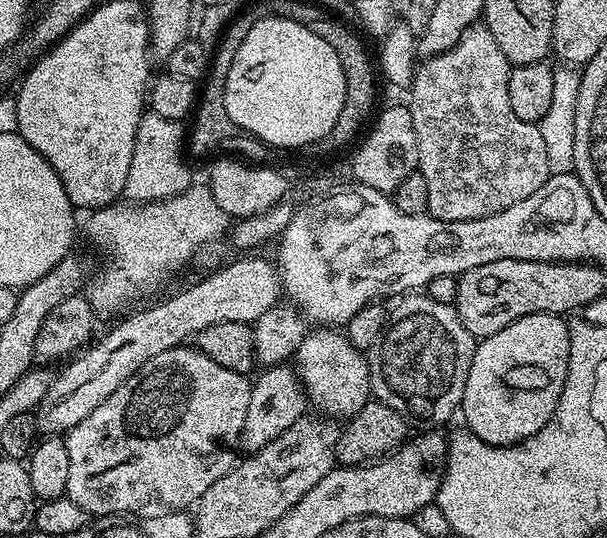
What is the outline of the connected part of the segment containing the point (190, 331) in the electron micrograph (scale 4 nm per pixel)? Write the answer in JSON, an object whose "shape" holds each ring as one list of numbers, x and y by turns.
{"shape":[[238,259,204,276,199,283,169,295,119,318,99,343,91,342,61,368,63,371,59,375,51,378,48,393,44,393,36,408,36,422,43,436,58,437,80,425,92,409,104,405,104,401,108,401,128,377,148,365,152,357,160,357,160,353,168,349,183,346,193,340,200,329,220,321,253,325,279,302,280,275,271,260,269,263,266,259]]}

